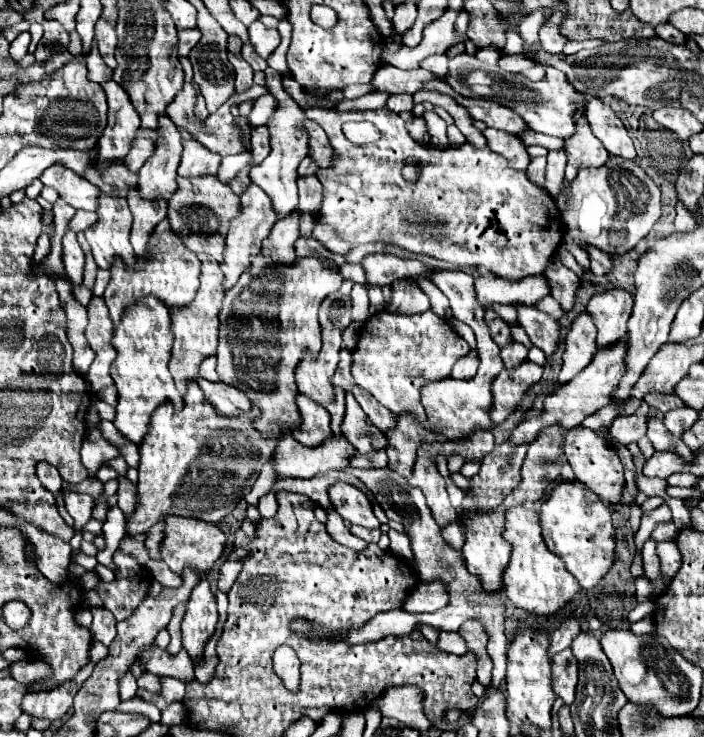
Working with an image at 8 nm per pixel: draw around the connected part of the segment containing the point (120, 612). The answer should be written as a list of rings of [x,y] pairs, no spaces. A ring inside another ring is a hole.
[[[120,550],[114,554],[114,562],[118,566],[116,580],[110,584],[100,582],[98,594],[102,596],[106,610],[110,610],[114,618],[120,622],[130,618],[134,608],[146,598],[150,576],[144,568],[138,566],[134,558],[124,556]],[[138,572],[142,572],[142,578],[138,576]]]

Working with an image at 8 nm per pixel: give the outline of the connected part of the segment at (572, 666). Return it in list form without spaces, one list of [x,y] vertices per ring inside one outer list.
[[[566,648],[552,658],[552,688],[566,704],[574,702],[574,692],[578,684],[578,660],[572,650]]]

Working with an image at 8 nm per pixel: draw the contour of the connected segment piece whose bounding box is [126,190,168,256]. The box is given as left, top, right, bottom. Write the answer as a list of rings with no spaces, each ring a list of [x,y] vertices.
[[[130,190],[126,200],[128,200],[128,206],[130,206],[132,216],[134,216],[130,242],[134,246],[134,252],[138,256],[144,256],[146,244],[150,240],[150,234],[154,232],[156,222],[166,218],[168,202],[146,202],[146,198],[138,198],[136,190]]]

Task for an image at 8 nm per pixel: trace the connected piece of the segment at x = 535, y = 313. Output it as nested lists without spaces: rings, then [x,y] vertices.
[[[516,306],[516,310],[518,310],[518,322],[530,336],[532,344],[538,346],[540,350],[544,350],[546,356],[552,356],[558,348],[562,324],[558,320],[550,318],[548,314],[540,312],[538,308]]]

